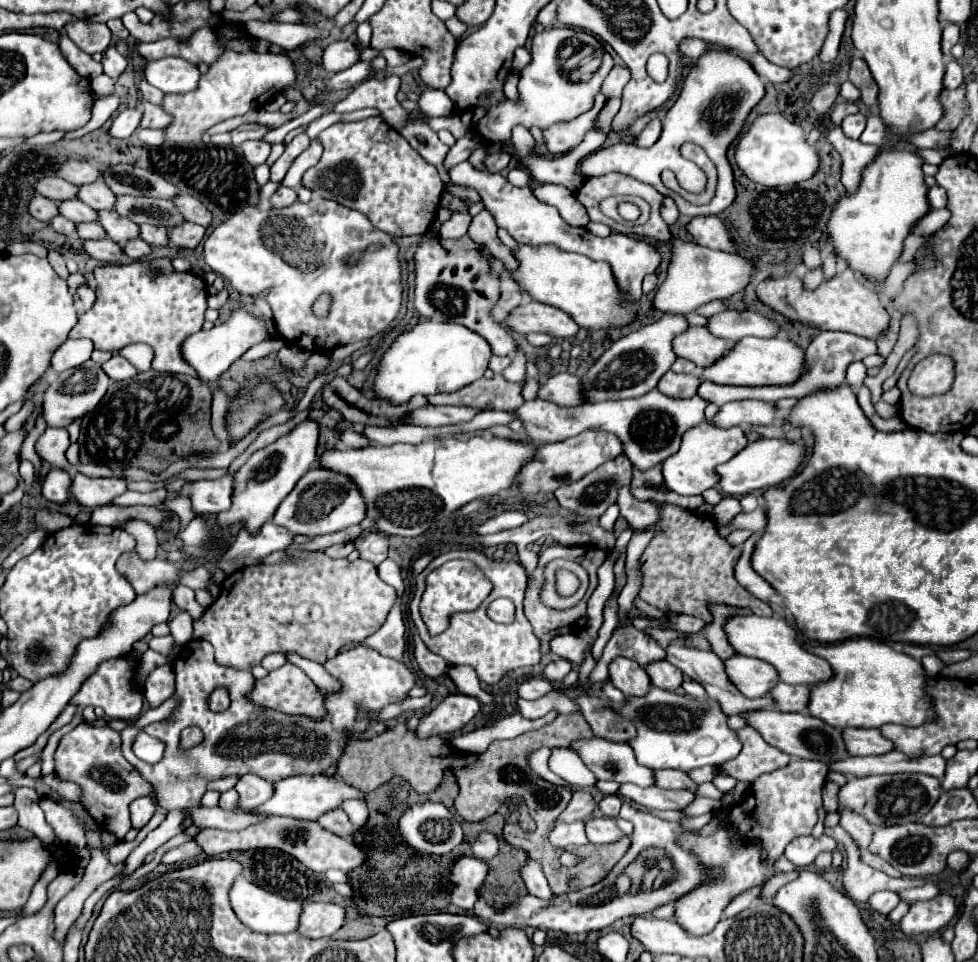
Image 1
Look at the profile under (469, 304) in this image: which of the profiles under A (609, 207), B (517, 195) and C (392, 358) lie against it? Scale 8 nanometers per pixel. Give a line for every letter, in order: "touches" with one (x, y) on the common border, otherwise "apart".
A: apart
B: apart
C: touches (479, 335)

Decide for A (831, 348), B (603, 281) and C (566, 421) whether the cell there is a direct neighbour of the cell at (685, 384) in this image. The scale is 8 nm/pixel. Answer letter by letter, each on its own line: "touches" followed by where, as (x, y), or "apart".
A: touches (698, 386)
B: apart
C: touches (674, 396)

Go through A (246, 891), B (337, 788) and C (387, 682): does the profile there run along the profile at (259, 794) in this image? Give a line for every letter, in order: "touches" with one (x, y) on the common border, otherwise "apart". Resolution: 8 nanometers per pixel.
A: apart
B: touches (267, 800)
C: touches (259, 775)

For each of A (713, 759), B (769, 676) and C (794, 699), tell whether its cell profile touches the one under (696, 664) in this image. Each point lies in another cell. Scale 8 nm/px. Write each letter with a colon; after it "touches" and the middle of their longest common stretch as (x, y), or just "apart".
A: touches (718, 703)
B: touches (737, 688)
C: touches (773, 699)

